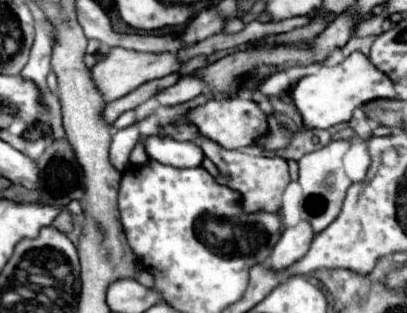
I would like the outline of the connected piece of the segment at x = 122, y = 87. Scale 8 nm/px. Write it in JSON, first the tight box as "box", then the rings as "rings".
{"box":[91,47,181,101],"rings":[[[113,47],[109,55],[91,69],[91,79],[105,101],[115,101],[151,79],[159,79],[179,71],[179,67],[181,63],[175,53],[137,53],[123,47]]]}

